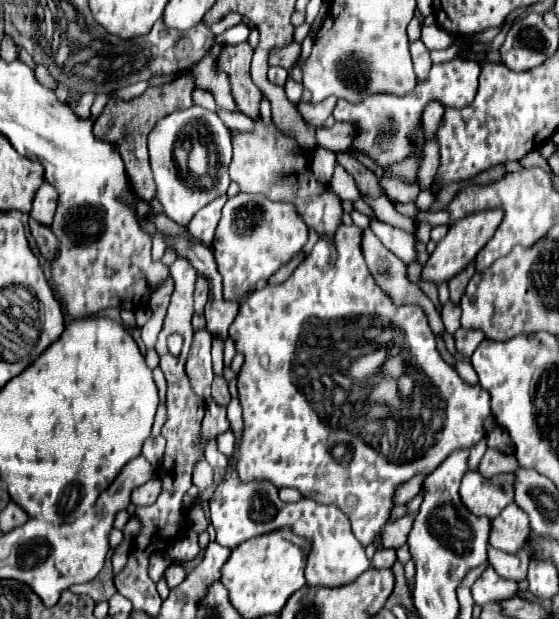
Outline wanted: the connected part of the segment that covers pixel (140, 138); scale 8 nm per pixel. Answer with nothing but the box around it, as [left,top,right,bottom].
[94,77,194,203]

